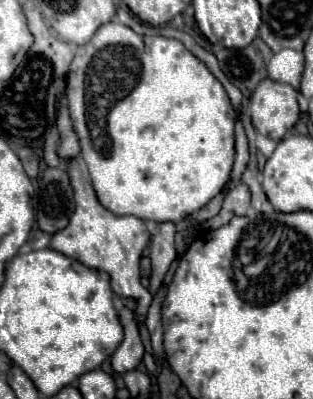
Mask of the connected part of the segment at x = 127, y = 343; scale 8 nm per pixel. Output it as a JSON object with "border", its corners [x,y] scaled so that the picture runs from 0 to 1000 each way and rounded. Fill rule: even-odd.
{"border":[[[393,772],[380,797],[393,812],[393,827],[399,827],[399,847],[393,847],[387,867],[367,877],[367,887],[355,892],[355,917],[367,932],[399,937],[444,917],[444,907],[457,897],[457,857],[450,857],[425,782],[412,772]]]}

